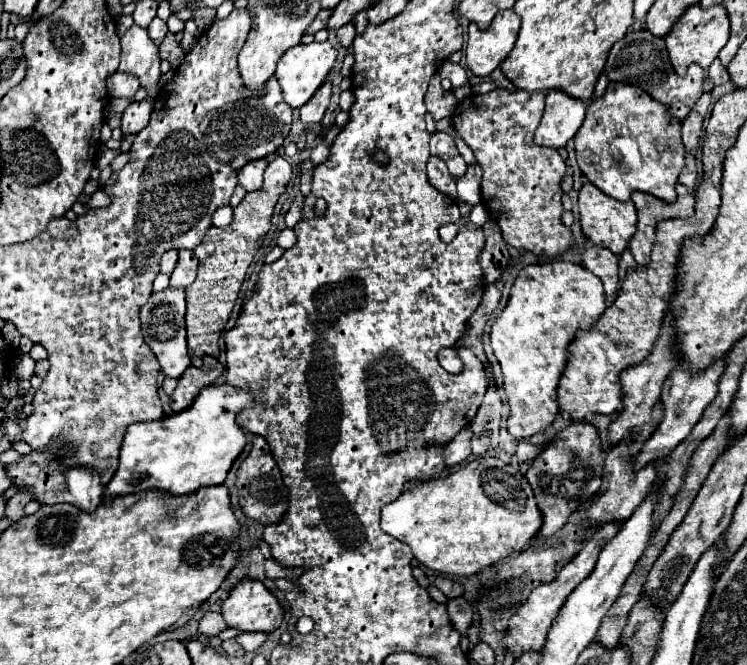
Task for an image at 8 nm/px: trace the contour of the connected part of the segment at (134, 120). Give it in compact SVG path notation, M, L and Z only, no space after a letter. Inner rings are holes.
M144 99L140 103L132 103L124 113L122 113L122 133L124 139L128 139L130 135L140 133L148 121L150 121L150 113L152 113L152 99Z

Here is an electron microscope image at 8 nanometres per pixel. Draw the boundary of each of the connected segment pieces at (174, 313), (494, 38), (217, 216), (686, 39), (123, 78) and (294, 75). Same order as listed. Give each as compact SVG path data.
M164 289L160 293L152 293L148 303L140 309L144 341L154 351L154 355L162 367L162 373L166 377L174 377L174 379L178 379L186 371L186 367L190 365L188 347L186 347L184 313L186 313L186 303L184 303L184 291L182 289L176 289L176 291Z
M506 9L496 13L488 29L478 29L474 23L468 27L468 43L466 43L466 65L474 75L490 75L512 51L514 41L518 37L520 17Z
M228 205L216 209L216 213L214 213L214 217L212 217L212 225L214 225L214 227L226 229L226 227L230 225L230 221L232 221L232 209L230 209Z
M692 5L686 9L686 13L678 19L678 23L672 27L672 31L664 37L670 63L678 75L684 75L688 65L696 63L702 69L708 69L710 63L718 57L718 51L726 45L730 37L730 25L728 25L728 13L726 9L720 9L720 5L714 5L710 9L702 9L700 5Z
M114 73L114 75L108 79L108 95L110 95L112 99L118 99L118 97L132 99L138 89L140 89L138 79L136 79L136 77L130 77L130 75L126 75L126 73Z
M310 43L310 45L296 45L292 49L288 49L288 53L284 53L284 57L280 57L278 65L276 65L276 77L280 81L282 93L284 93L284 101L290 107L302 107L312 95L314 91L322 85L322 81L328 77L330 69L334 67L338 51L328 43Z

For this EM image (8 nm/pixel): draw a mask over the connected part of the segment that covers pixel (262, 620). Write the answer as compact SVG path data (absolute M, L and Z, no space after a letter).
M242 579L224 599L222 617L236 631L268 633L280 627L284 611L260 581Z

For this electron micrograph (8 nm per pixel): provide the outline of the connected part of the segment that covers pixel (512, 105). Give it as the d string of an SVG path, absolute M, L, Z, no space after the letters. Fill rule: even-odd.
M506 89L470 95L458 103L452 125L482 167L482 205L496 219L504 241L520 251L556 257L572 245L572 231L560 221L564 211L560 181L566 173L566 163L556 149L534 145L534 131L544 111L544 97L546 93Z

